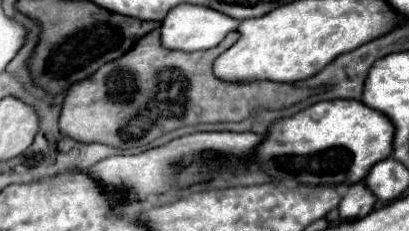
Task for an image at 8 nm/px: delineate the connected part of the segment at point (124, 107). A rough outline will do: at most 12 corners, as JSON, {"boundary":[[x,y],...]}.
{"boundary":[[157,29],[73,85],[59,131],[143,147],[197,123],[243,121],[319,89],[219,81],[207,51]]}

